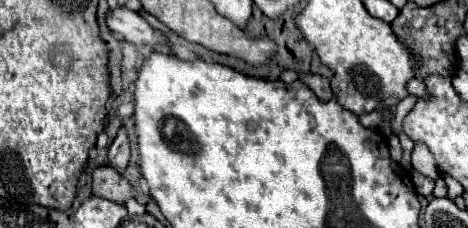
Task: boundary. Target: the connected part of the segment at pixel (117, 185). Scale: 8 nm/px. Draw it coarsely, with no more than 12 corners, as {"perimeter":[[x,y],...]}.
{"perimeter":[[111,166],[93,172],[93,194],[125,204],[135,188]]}

